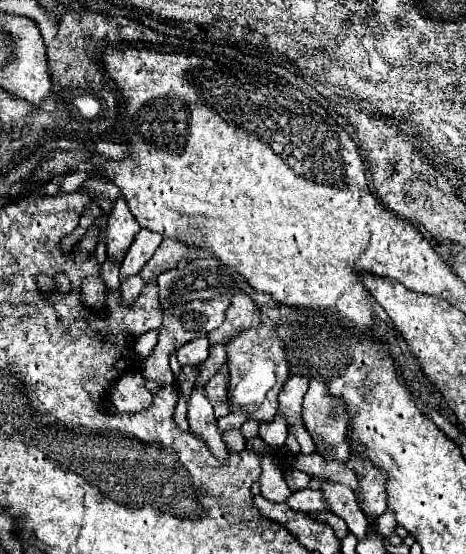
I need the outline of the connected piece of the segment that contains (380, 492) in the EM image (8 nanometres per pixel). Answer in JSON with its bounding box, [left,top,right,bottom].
[348,457,386,519]

